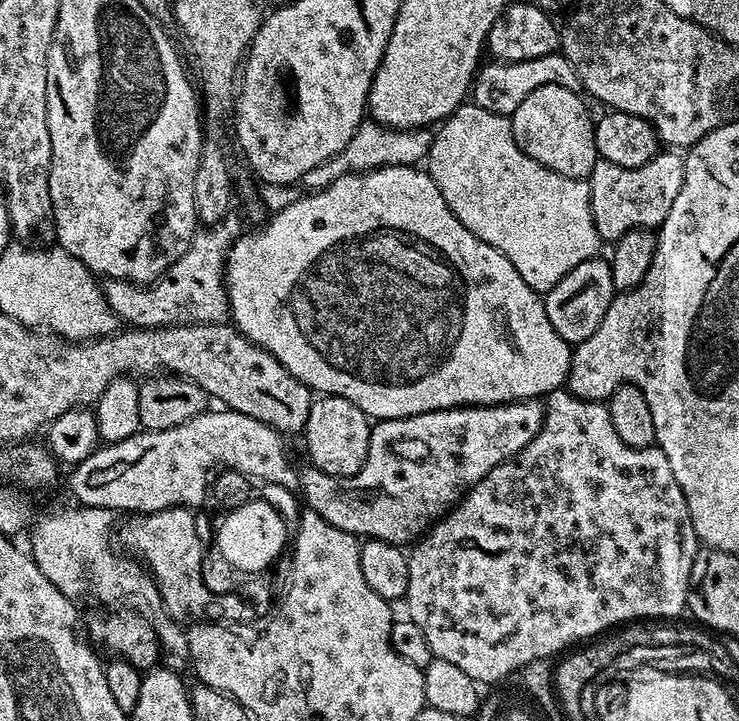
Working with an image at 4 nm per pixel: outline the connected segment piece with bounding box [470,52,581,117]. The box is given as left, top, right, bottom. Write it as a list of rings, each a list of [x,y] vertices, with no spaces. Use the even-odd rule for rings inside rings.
[[[560,52],[509,64],[485,63],[477,71],[472,81],[470,96],[475,104],[482,106],[482,110],[490,110],[494,114],[511,117],[512,112],[518,110],[518,106],[522,106],[522,98],[526,98],[526,94],[534,94],[538,86],[550,86],[551,84],[566,86],[566,90],[571,92],[581,91],[580,79],[574,66],[570,66],[568,59]]]

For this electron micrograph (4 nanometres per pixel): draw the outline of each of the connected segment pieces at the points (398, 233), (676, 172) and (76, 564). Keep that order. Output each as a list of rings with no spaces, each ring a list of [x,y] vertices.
[[[398,165],[363,171],[359,174],[347,174],[338,177],[326,188],[312,190],[307,194],[301,195],[300,199],[294,201],[293,204],[286,206],[281,212],[271,213],[268,218],[268,225],[265,228],[260,228],[257,232],[245,231],[228,249],[226,287],[228,289],[230,320],[234,327],[244,335],[246,340],[253,340],[256,347],[264,348],[269,356],[273,356],[276,361],[282,362],[286,366],[286,370],[290,370],[290,374],[294,374],[294,378],[298,378],[307,388],[312,389],[313,393],[326,396],[344,396],[350,402],[354,402],[354,406],[361,408],[373,421],[379,422],[417,416],[427,412],[437,412],[447,408],[467,408],[477,404],[511,404],[514,400],[534,400],[547,396],[548,393],[556,388],[565,387],[568,371],[570,370],[570,362],[572,361],[573,345],[567,344],[558,334],[558,330],[554,330],[554,326],[550,326],[550,318],[546,318],[546,310],[544,309],[541,293],[534,291],[522,278],[522,274],[518,274],[518,270],[514,270],[514,266],[510,266],[510,258],[506,258],[506,254],[494,250],[494,246],[482,242],[482,238],[470,234],[470,230],[466,230],[466,226],[462,226],[462,222],[458,222],[456,215],[446,206],[446,198],[442,198],[438,186],[432,181],[427,171],[421,170],[416,166]]]
[[[661,150],[650,162],[633,168],[597,159],[587,181],[594,226],[601,241],[615,242],[635,228],[659,229],[666,214],[670,214],[670,206],[674,206],[674,198],[678,198],[678,190],[682,190],[683,177],[684,156],[676,150]]]
[[[71,507],[64,508],[61,512],[52,512],[31,525],[30,555],[38,570],[42,570],[42,574],[46,574],[46,578],[50,578],[50,582],[54,582],[54,586],[58,586],[58,590],[62,590],[69,598],[76,598],[79,592],[89,592],[100,600],[120,600],[123,596],[140,592],[143,615],[156,631],[156,639],[160,641],[161,649],[167,655],[169,652],[176,660],[187,661],[190,650],[187,631],[173,620],[169,612],[164,611],[160,587],[156,581],[146,571],[143,563],[132,558],[119,560],[108,545],[114,540],[113,533],[112,536],[108,533],[114,519],[112,509]]]

